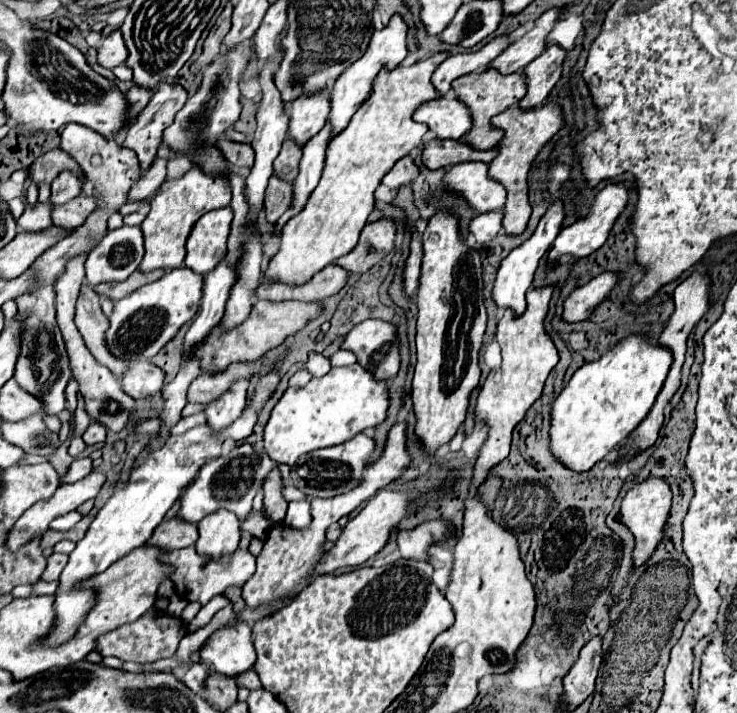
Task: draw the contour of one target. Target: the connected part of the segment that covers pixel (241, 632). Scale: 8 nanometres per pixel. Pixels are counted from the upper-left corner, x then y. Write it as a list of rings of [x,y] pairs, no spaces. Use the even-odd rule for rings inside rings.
[[[228,623],[216,631],[202,649],[202,663],[212,665],[214,671],[238,677],[252,669],[256,663],[256,651],[252,645],[252,627],[248,623]]]

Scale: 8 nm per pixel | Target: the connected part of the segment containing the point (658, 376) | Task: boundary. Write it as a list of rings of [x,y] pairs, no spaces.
[[[630,335],[618,345],[614,345],[598,361],[580,367],[572,375],[568,385],[562,389],[562,393],[556,397],[550,409],[552,457],[576,473],[590,471],[600,459],[604,459],[618,443],[622,443],[642,423],[642,419],[652,409],[656,395],[662,389],[670,365],[672,365],[672,353],[668,349],[652,343],[646,335]]]

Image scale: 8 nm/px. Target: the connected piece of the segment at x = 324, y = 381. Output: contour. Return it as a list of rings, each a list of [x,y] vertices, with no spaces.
[[[358,363],[334,367],[328,375],[312,379],[304,387],[288,387],[276,403],[264,429],[264,449],[278,465],[294,465],[294,461],[314,449],[332,447],[358,435],[360,431],[384,421],[388,409],[388,387],[374,381],[374,375]]]

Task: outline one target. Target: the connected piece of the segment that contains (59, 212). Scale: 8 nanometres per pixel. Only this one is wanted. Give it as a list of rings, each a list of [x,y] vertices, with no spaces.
[[[80,193],[78,197],[70,199],[68,203],[54,205],[52,207],[52,223],[54,227],[60,227],[68,233],[74,233],[78,227],[82,227],[82,221],[96,209],[96,197]]]

